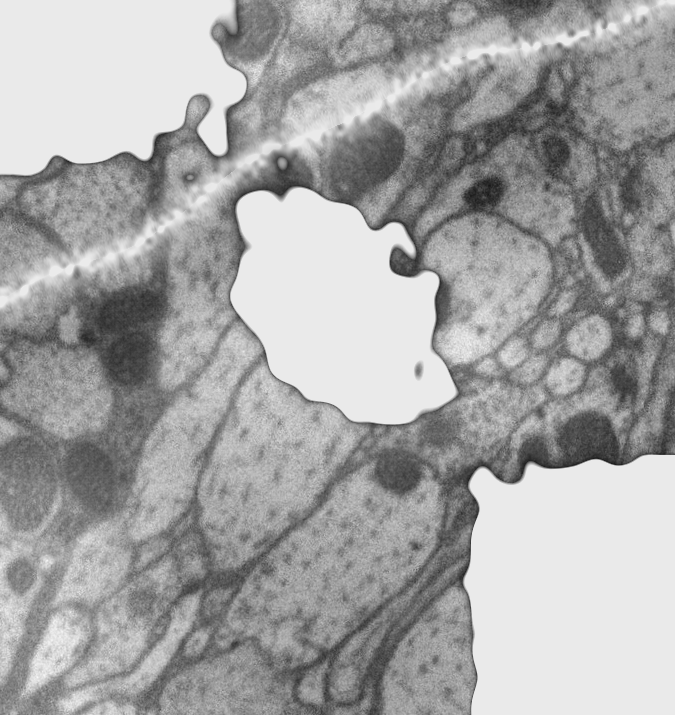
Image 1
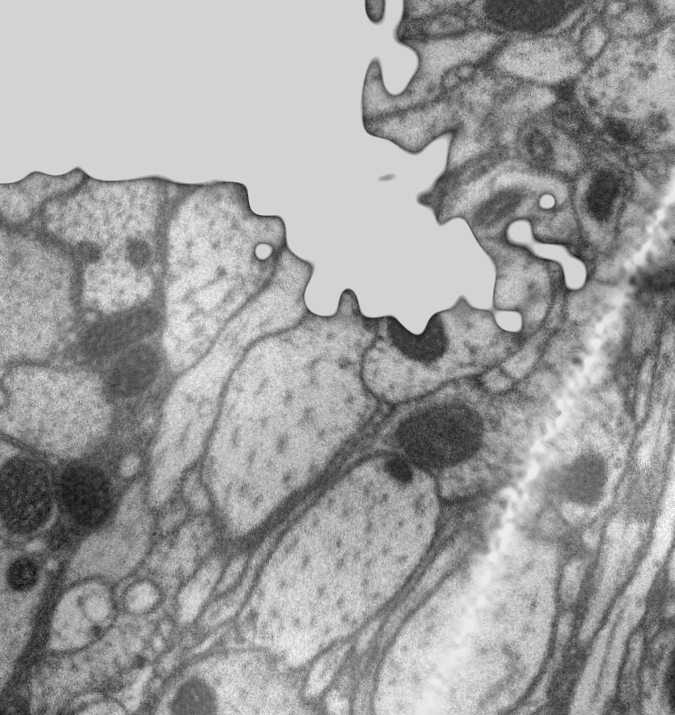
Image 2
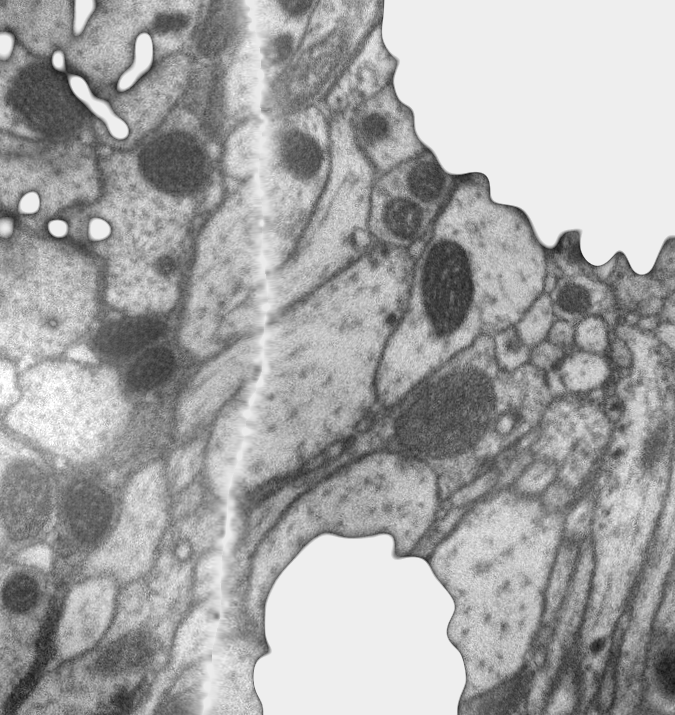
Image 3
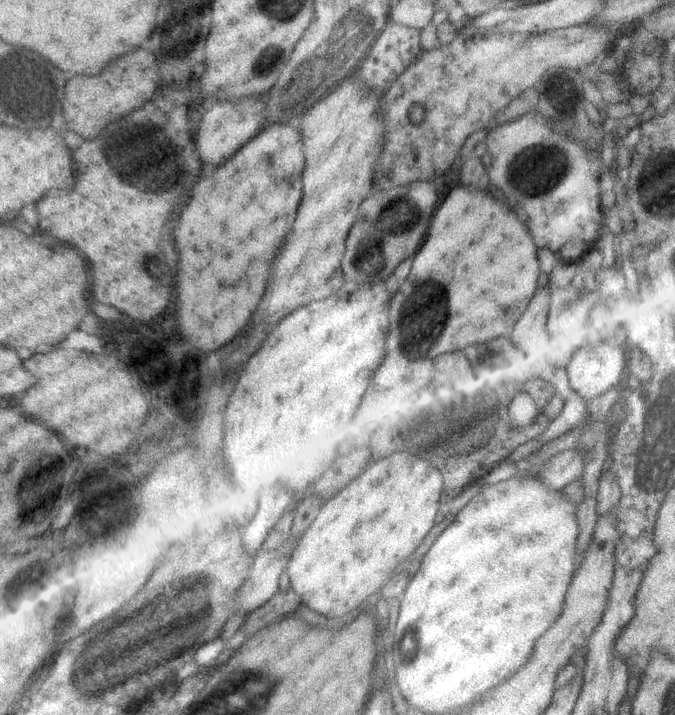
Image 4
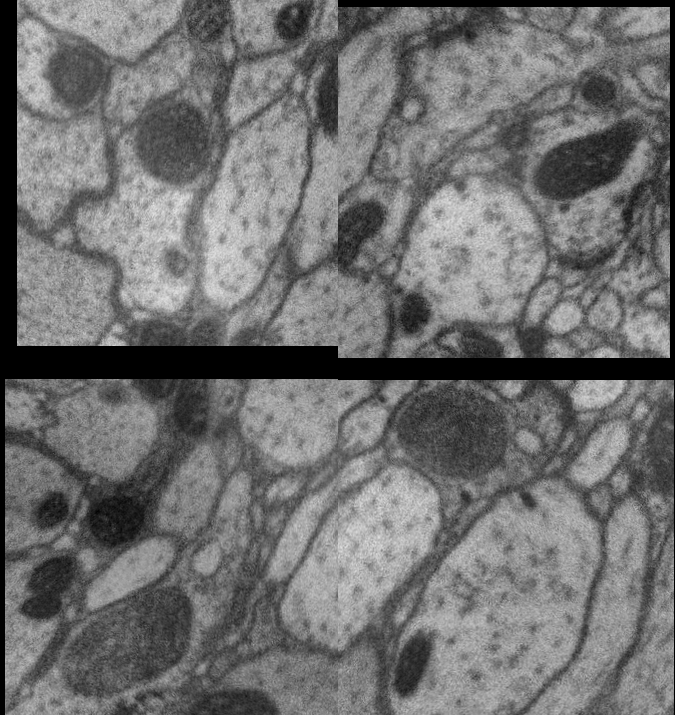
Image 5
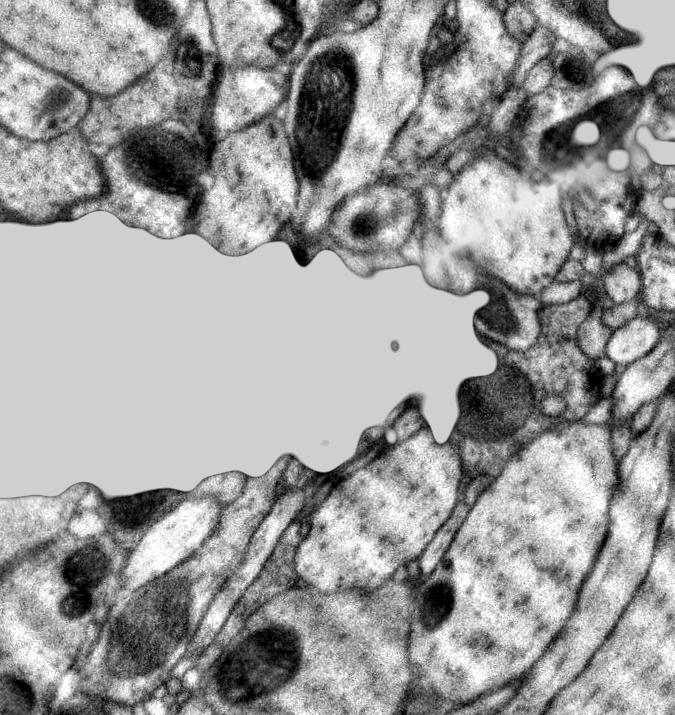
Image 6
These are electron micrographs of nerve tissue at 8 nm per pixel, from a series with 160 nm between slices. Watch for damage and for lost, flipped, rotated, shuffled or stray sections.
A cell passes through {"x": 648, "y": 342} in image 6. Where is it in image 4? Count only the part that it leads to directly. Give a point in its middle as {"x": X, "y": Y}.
{"x": 595, "y": 369}

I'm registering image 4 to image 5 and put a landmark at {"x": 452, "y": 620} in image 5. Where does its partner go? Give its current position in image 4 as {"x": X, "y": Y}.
{"x": 451, "y": 580}

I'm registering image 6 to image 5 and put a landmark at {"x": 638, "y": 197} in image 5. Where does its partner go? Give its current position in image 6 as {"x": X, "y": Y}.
{"x": 636, "y": 179}

